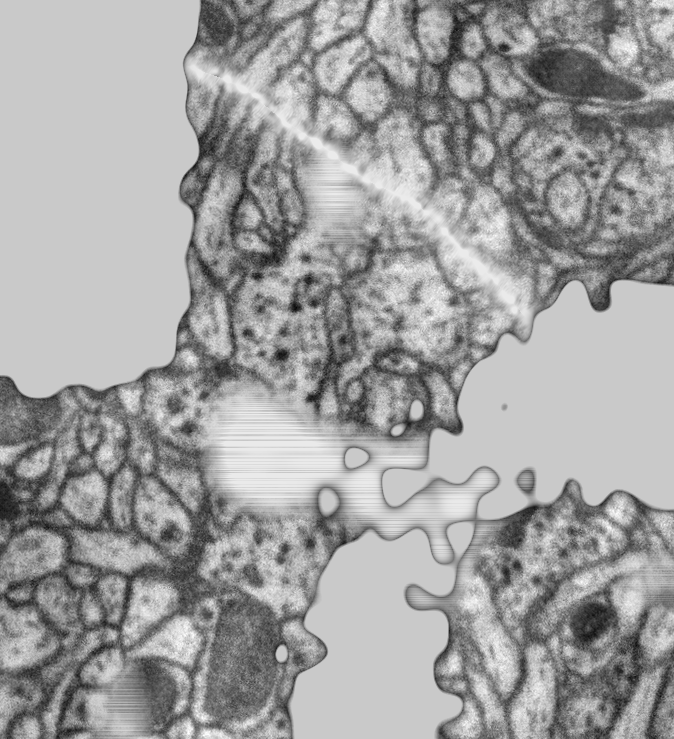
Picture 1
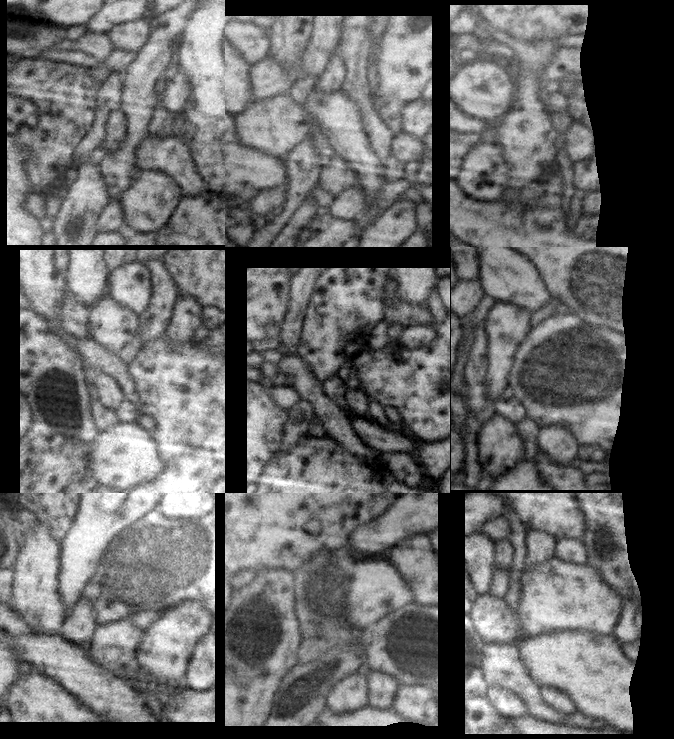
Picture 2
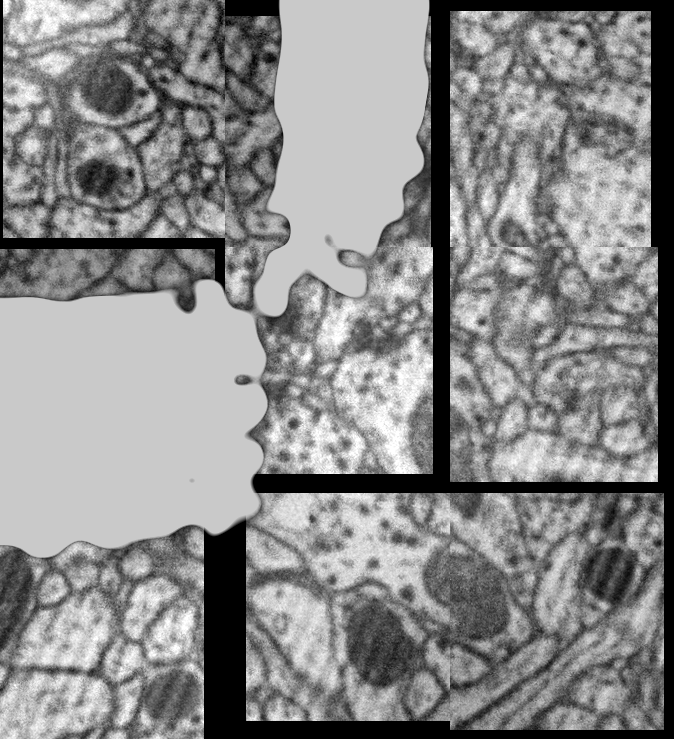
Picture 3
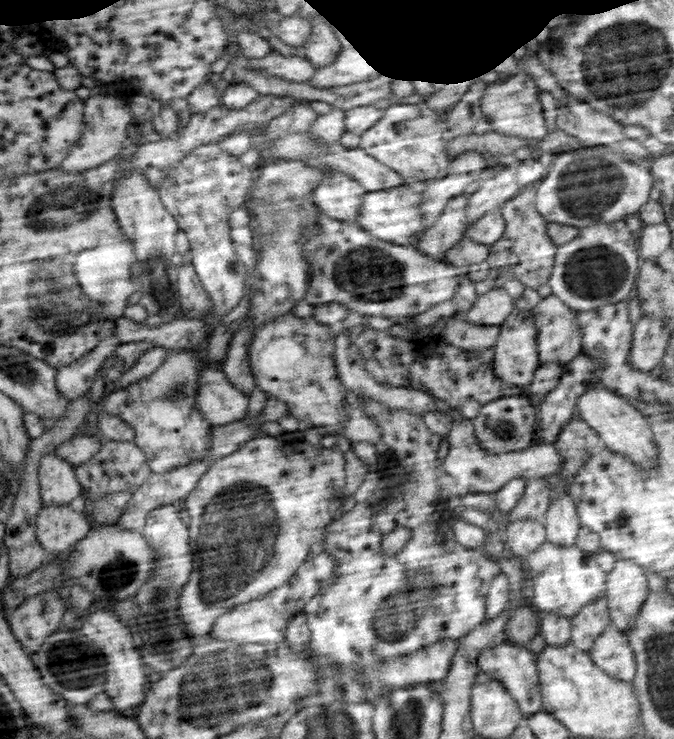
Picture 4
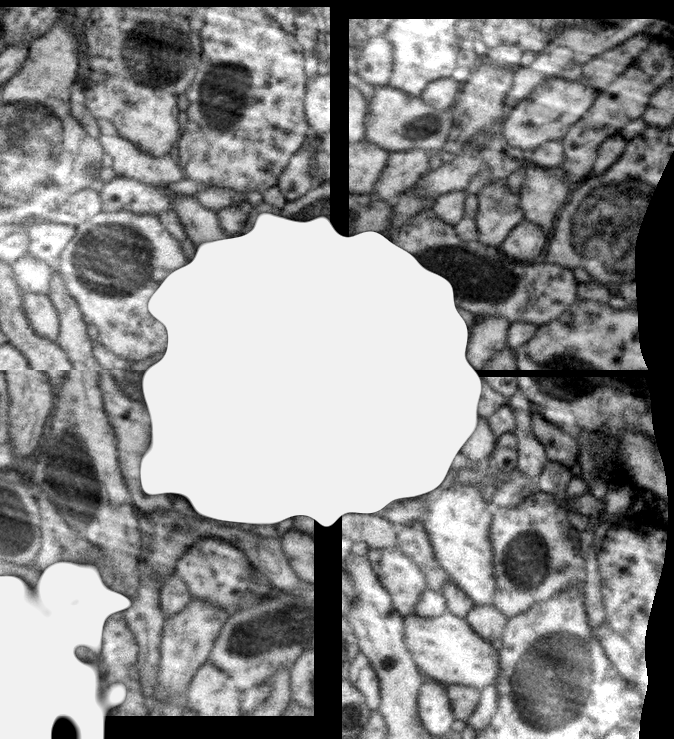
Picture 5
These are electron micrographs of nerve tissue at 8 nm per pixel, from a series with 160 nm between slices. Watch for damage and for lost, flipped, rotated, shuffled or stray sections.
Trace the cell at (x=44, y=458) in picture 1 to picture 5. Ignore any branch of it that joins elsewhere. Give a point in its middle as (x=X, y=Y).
(x=558, y=696)

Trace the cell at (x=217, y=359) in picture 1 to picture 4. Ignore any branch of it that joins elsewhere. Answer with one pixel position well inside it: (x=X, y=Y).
(x=492, y=309)

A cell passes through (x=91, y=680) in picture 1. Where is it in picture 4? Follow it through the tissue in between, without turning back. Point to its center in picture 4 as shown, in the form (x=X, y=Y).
(x=551, y=732)

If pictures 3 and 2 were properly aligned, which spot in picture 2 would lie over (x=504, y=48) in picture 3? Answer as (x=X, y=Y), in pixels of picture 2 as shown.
(x=105, y=10)

